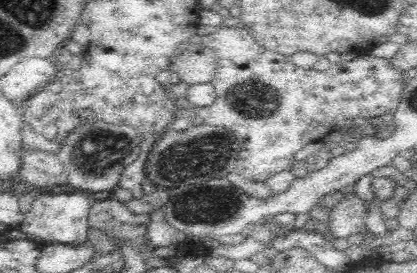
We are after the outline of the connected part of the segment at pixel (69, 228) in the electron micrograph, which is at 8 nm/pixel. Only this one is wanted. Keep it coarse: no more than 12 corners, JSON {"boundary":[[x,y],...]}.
{"boundary":[[43,191],[16,229],[42,244],[80,245],[88,192]]}

